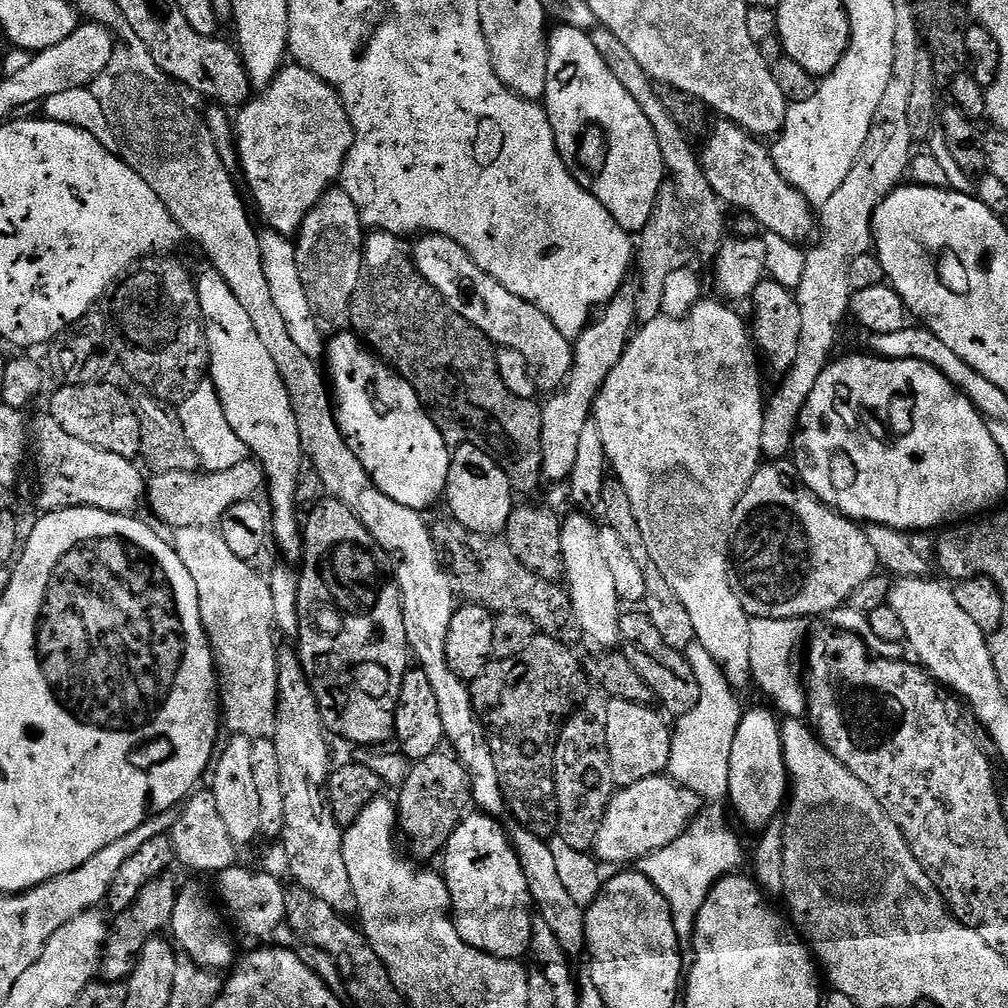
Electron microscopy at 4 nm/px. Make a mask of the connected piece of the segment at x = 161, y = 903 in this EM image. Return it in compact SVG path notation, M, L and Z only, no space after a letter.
M172 874L154 878L146 882L146 886L142 886L142 894L134 898L131 906L118 913L115 917L116 921L114 919L111 921L108 938L104 942L104 952L100 956L98 976L101 981L109 984L127 981L132 971L136 969L136 960L142 954L146 942L157 939L163 933L160 931L163 928L165 931L171 925L177 891L178 883L176 884Z

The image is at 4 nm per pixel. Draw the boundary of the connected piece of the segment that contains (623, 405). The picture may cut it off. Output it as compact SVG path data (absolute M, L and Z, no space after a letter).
M709 298L701 299L700 303L694 306L694 310L690 310L688 316L683 316L682 319L670 318L661 314L656 320L645 323L643 327L639 329L633 335L632 339L628 341L626 350L622 354L622 358L618 362L618 366L614 366L614 370L610 370L610 378L606 378L606 382L602 386L602 390L598 394L596 399L596 406L594 409L594 418L598 422L598 428L602 430L602 446L604 447L604 455L607 463L614 471L615 479L622 482L622 486L626 486L626 495L630 497L630 506L634 506L634 518L638 518L638 530L642 530L642 538L646 541L646 550L650 550L650 558L654 558L654 566L658 566L658 570L662 570L662 578L666 578L666 582L670 582L670 586L674 590L674 594L678 594L678 598L682 602L682 606L686 606L686 610L690 613L690 618L694 621L694 634L696 635L695 643L700 644L706 650L710 650L712 657L718 662L720 667L729 680L732 681L733 685L737 689L743 690L744 687L751 685L752 672L750 664L750 624L751 619L748 615L747 610L742 606L742 602L738 602L738 594L732 592L730 586L730 574L728 569L730 567L730 545L732 543L732 519L734 518L734 510L738 506L738 502L742 498L742 494L746 494L746 486L750 486L750 482L754 478L754 474L762 467L762 457L760 451L762 450L762 422L764 421L764 410L766 407L766 394L764 396L764 388L760 385L760 364L756 361L758 357L758 348L754 343L754 337L750 331L749 325L735 312L732 307L727 303L719 304L716 300L708 300Z

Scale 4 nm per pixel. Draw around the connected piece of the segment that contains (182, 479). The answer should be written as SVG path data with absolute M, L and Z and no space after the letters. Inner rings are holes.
M249 458L238 462L238 466L234 466L230 470L208 472L207 474L201 474L199 471L161 471L159 474L151 477L150 483L146 488L146 500L147 503L152 503L153 514L162 523L169 524L169 529L175 530L185 528L186 526L210 528L219 525L220 519L226 514L226 510L230 510L230 506L234 506L238 502L256 500L259 497L259 492L261 495L265 491L265 488L266 481L263 469L260 468L255 459Z

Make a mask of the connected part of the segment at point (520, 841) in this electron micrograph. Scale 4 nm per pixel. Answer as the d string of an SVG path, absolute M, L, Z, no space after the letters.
M513 823L511 827L507 829L508 838L512 841L512 849L518 854L522 874L526 874L526 886L532 895L535 911L542 918L546 918L550 930L554 930L558 943L562 945L562 950L566 950L569 958L583 957L586 952L585 909L580 908L579 904L570 898L569 891L565 889L558 875L552 844L543 836L530 834L530 830L526 830L521 824Z

